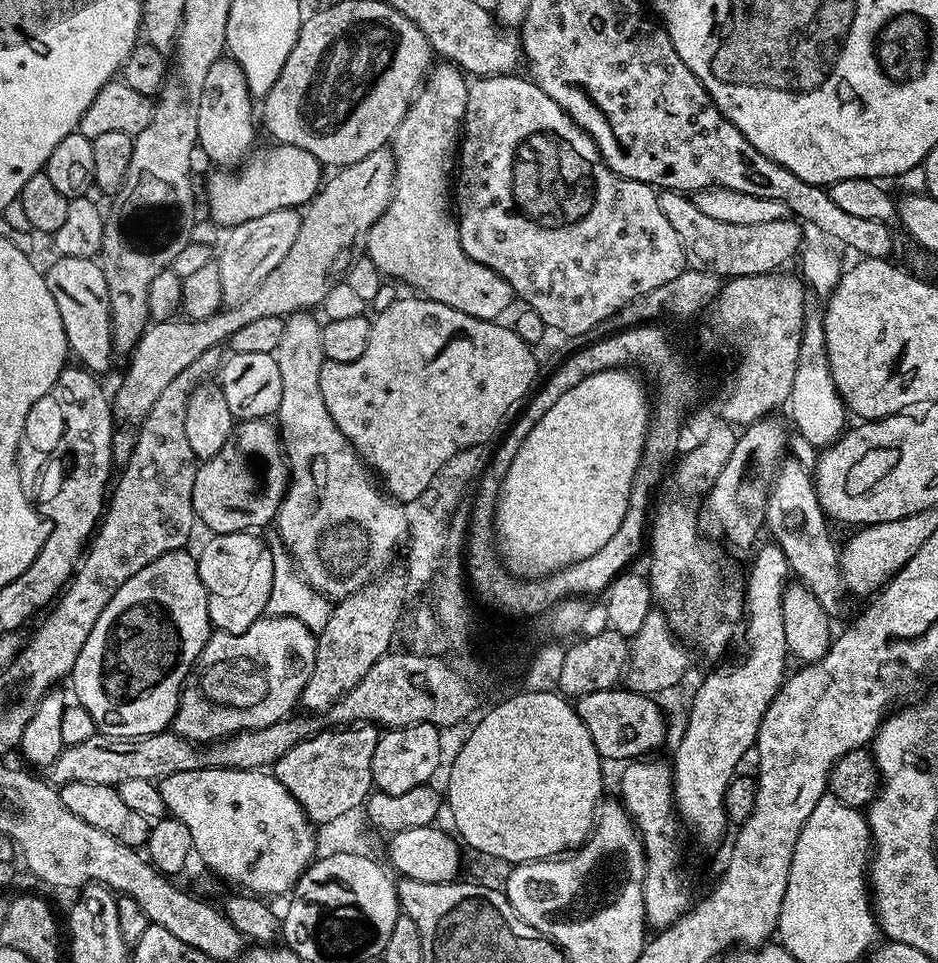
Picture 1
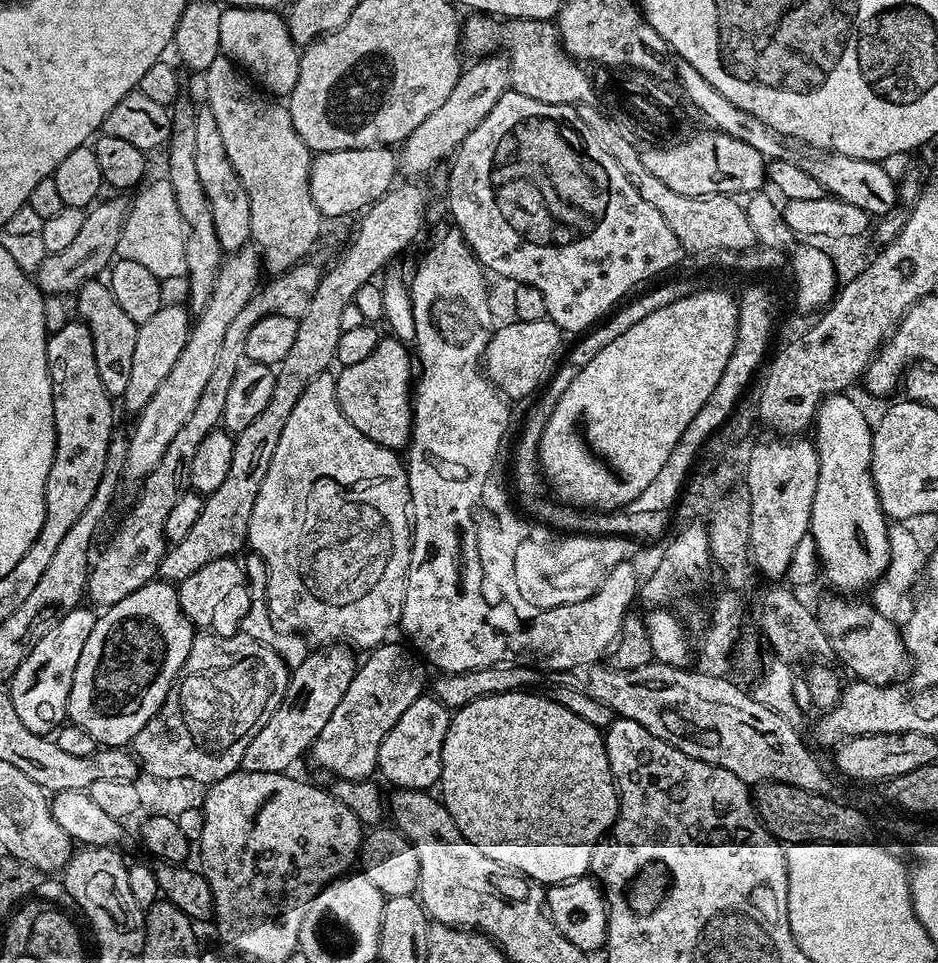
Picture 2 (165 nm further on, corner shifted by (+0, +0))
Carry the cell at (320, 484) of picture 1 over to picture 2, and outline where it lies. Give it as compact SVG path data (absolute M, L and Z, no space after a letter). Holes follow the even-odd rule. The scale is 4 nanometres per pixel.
M331 371L315 376L302 396L294 405L282 435L278 437L278 447L274 449L274 458L270 458L270 470L266 470L266 478L262 478L262 490L258 490L258 502L254 502L254 514L248 527L247 547L261 556L268 575L266 594L268 595L269 614L277 625L300 633L312 646L351 646L353 649L371 650L389 639L388 631L399 625L402 606L406 598L406 582L410 570L410 554L412 553L412 518L408 498L408 469L405 461L400 460L395 451L386 446L378 446L338 406L336 397L336 378Z

